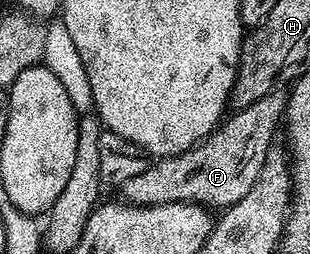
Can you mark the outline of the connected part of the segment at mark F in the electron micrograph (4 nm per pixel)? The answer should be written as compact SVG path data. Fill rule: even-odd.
M279 88L260 96L247 110L234 110L203 142L176 156L159 158L143 174L132 176L120 188L121 197L131 206L191 202L214 212L244 200L275 143L274 129L283 121L287 97L287 91Z

